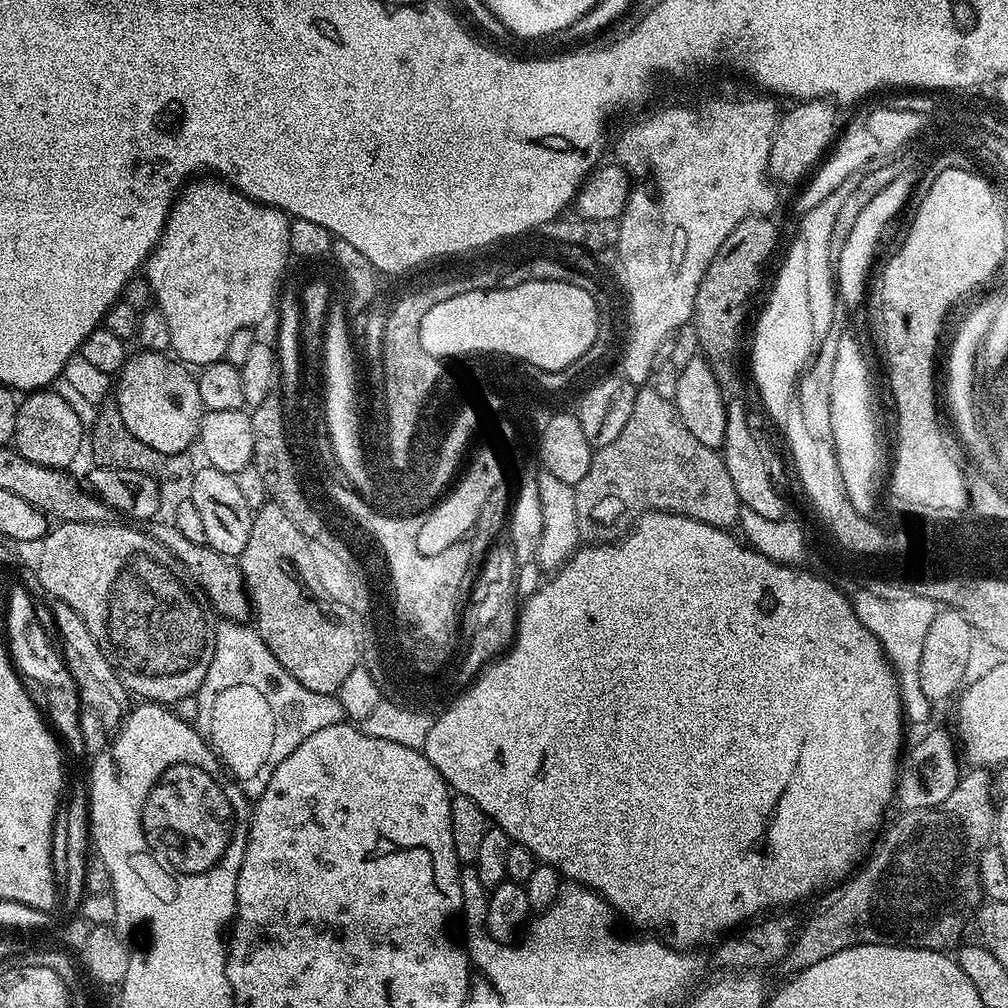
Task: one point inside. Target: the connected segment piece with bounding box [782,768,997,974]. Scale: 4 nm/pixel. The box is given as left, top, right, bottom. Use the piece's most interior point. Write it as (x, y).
(922, 887)

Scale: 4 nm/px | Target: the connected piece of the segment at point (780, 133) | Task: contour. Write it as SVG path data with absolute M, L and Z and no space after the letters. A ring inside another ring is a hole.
M805 100L793 103L791 106L793 108L785 116L783 113L777 119L776 133L772 139L768 159L769 177L781 185L792 184L805 175L804 180L821 163L822 157L838 136L835 112L837 109L831 103L823 100Z

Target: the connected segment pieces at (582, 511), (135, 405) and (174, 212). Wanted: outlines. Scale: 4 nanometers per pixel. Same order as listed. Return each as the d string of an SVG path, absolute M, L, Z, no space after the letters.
M651 386L637 391L626 426L614 442L593 451L590 470L574 487L578 522L587 535L596 536L592 538L603 537L600 535L623 516L636 518L645 512L673 512L728 530L737 523L741 507L723 455L702 446L686 430L675 403L656 394Z
M140 350L137 356L129 355L118 373L120 385L114 403L122 410L122 422L126 422L134 438L162 450L162 454L189 451L200 434L200 420L206 409L202 394L198 394L196 376L187 371L191 372L171 355Z
M200 179L185 184L176 197L168 212L160 243L152 249L146 261L146 277L152 287L155 307L166 318L166 326L170 326L171 351L188 366L203 366L223 360L226 346L237 330L255 329L256 324L273 315L282 288L280 279L290 261L290 220L285 213L243 196L223 179Z

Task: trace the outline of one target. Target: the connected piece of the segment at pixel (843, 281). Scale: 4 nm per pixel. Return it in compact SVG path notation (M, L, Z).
M909 173L900 176L891 187L887 187L887 192L883 192L883 195L874 195L874 199L866 205L866 210L858 214L858 222L854 222L854 230L850 230L850 238L846 238L846 242L839 245L838 255L834 260L834 271L838 300L843 307L845 304L848 308L856 308L863 300L865 303L866 293L870 288L870 277L873 275L872 259L875 258L876 251L879 250L880 243L888 232L888 227L894 224L898 210L902 210L904 204L917 199L918 193L911 186L913 182L914 174Z

